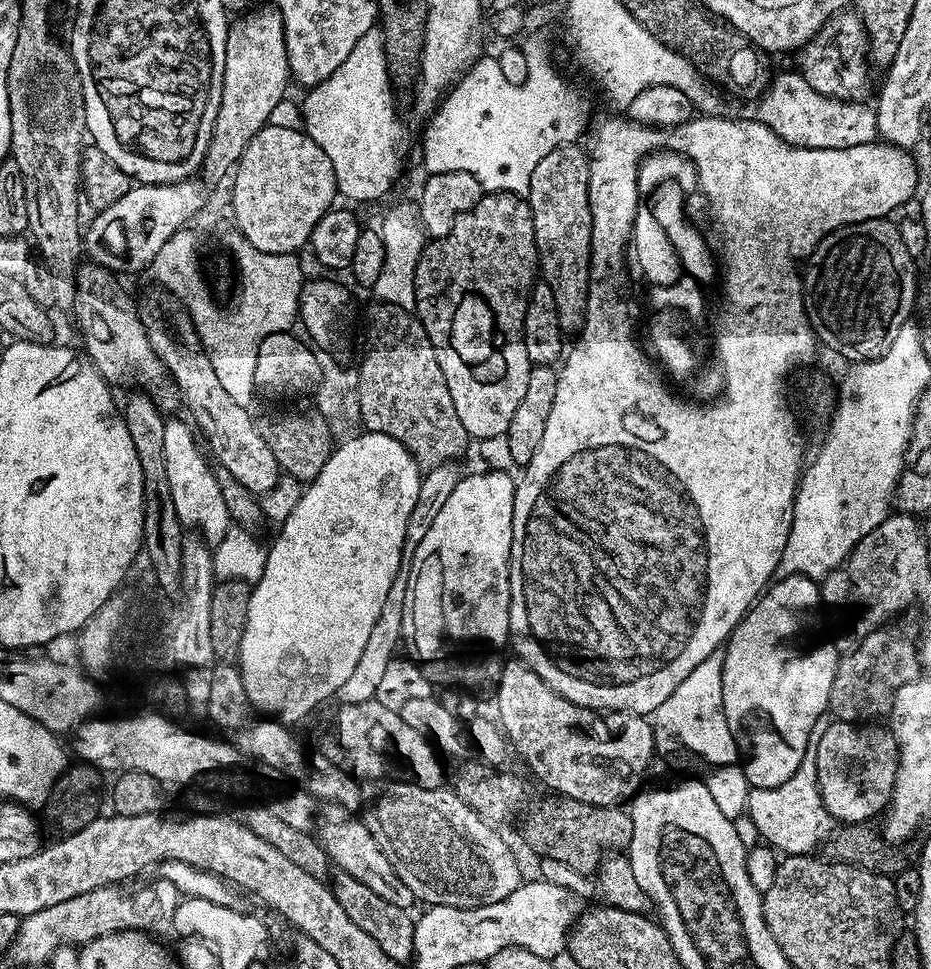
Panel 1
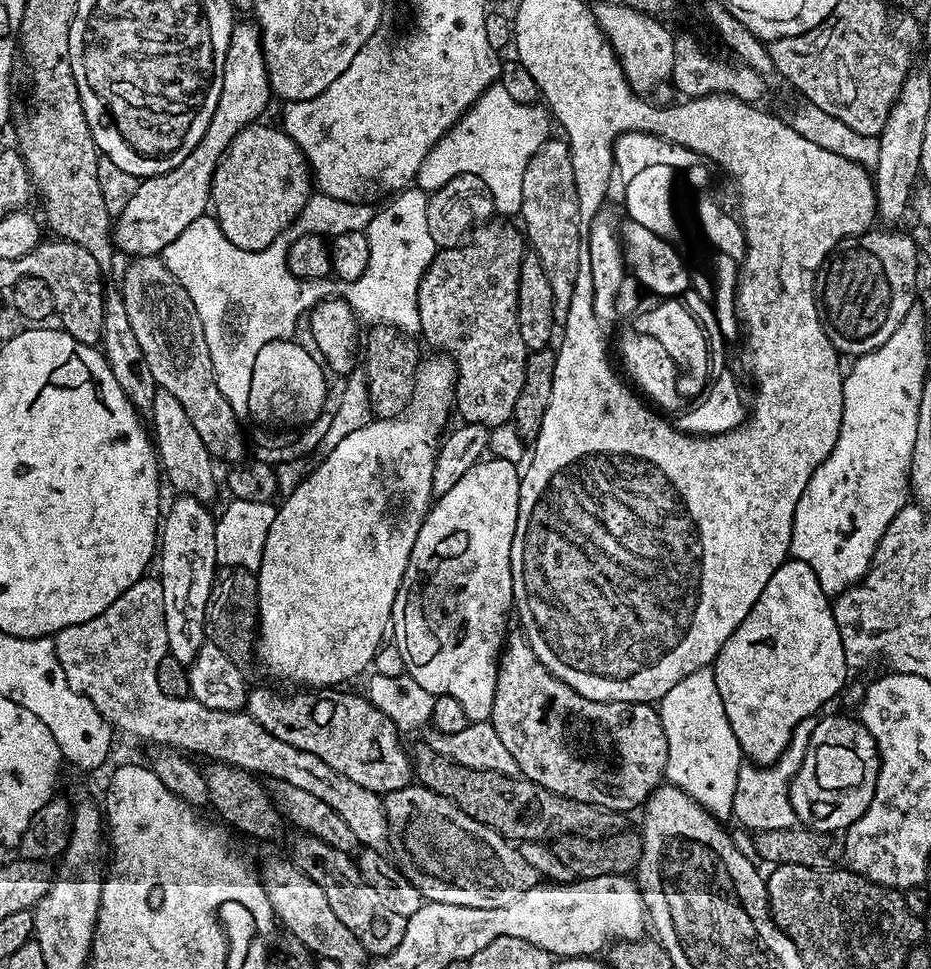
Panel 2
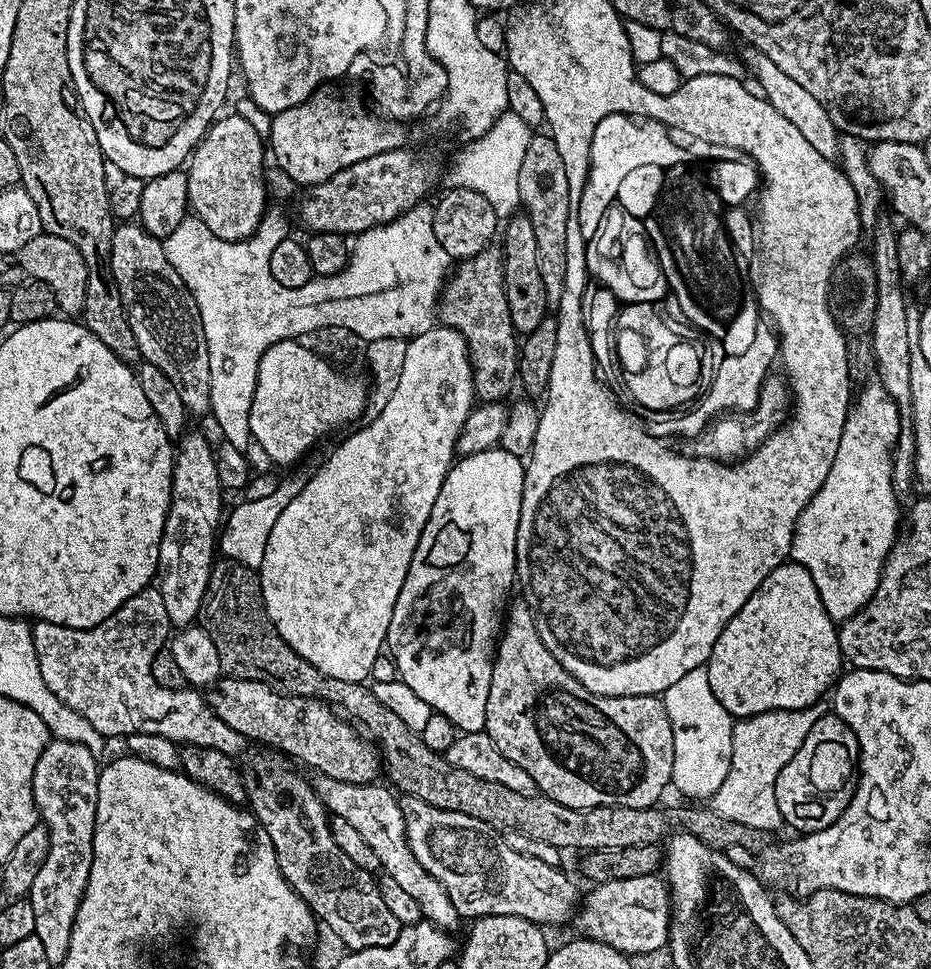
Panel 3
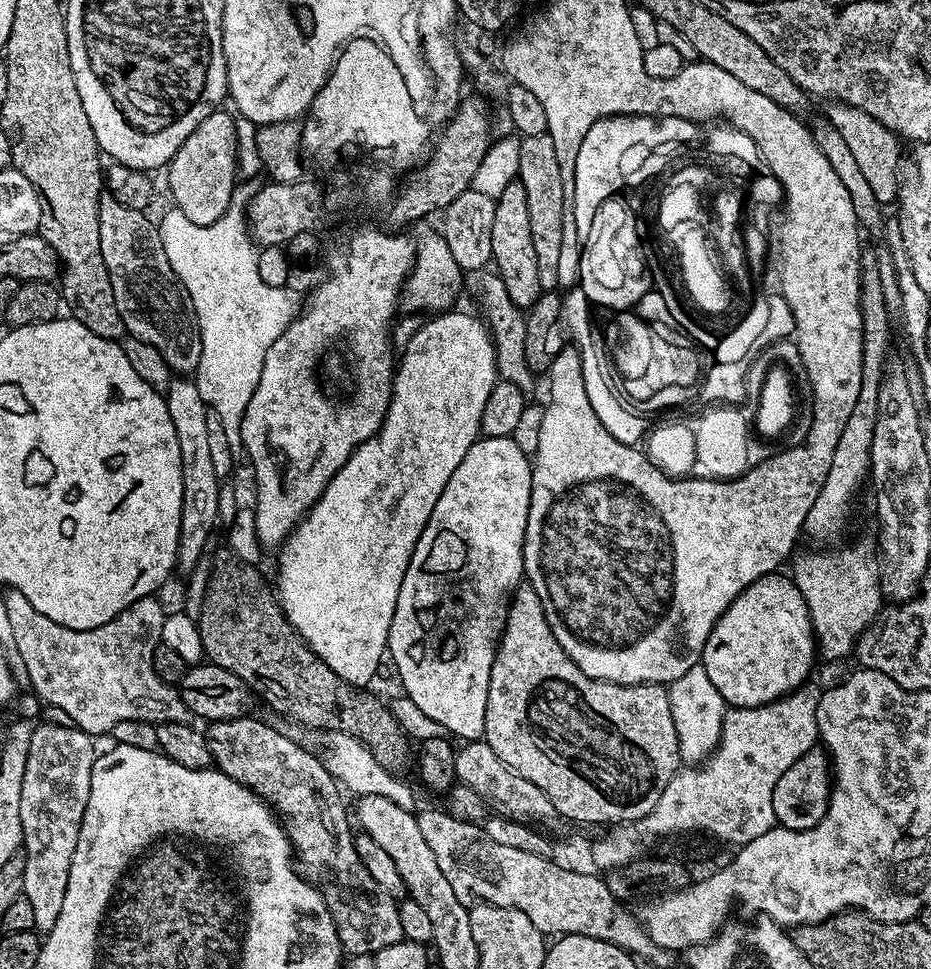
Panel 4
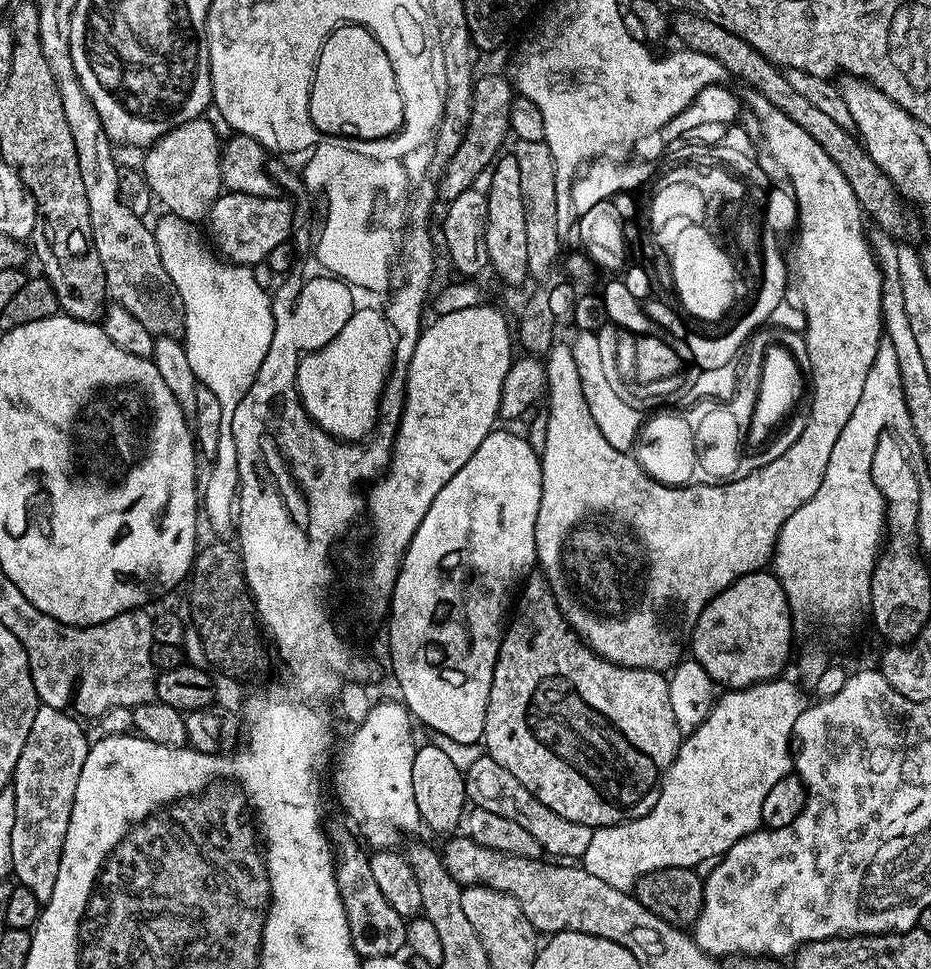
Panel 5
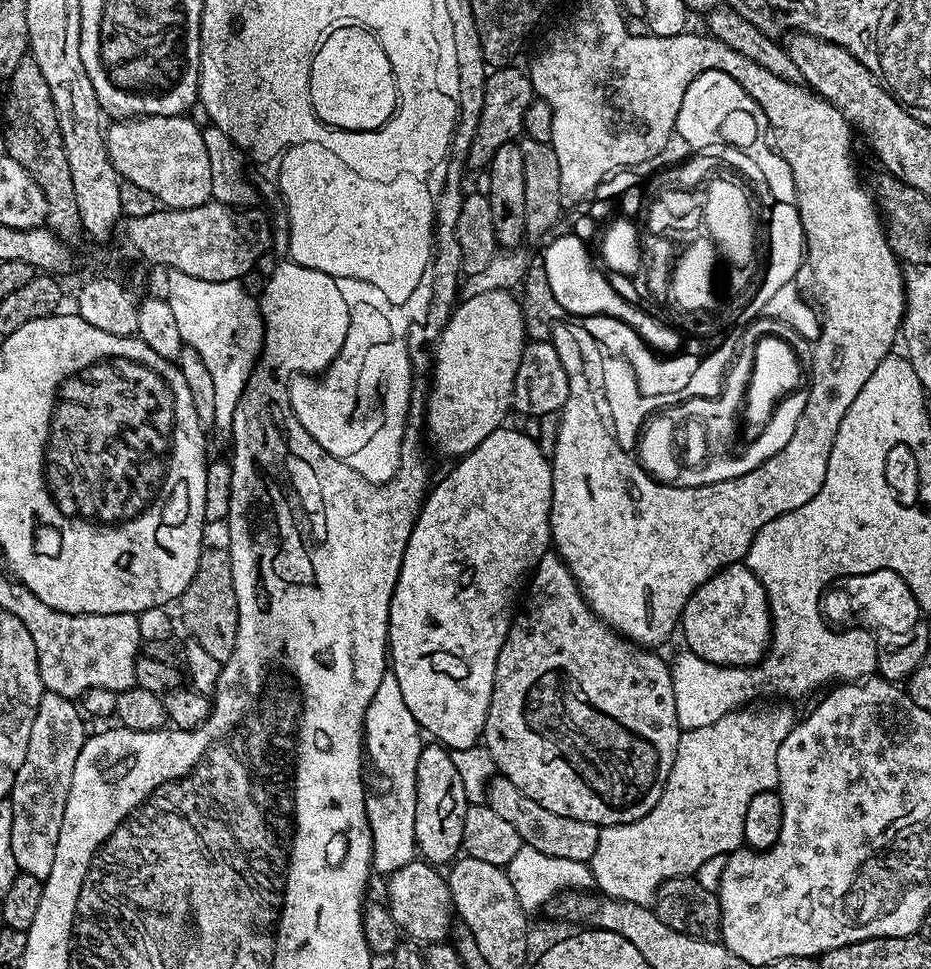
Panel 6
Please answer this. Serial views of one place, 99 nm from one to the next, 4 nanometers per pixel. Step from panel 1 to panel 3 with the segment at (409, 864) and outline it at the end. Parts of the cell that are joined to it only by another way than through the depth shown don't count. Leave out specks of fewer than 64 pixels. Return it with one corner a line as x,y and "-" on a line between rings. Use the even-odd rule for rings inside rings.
401,795
399,801
406,822
406,838
414,858
422,862
422,870
429,872
444,887
461,918
527,916
535,924
544,926
562,923
577,907
576,888
571,878
563,872
563,867
546,865
538,858
515,853
505,845
497,829
486,826
486,822
478,822
478,818
470,818
470,814
438,810
438,806
430,806
430,802
422,802
413,796

